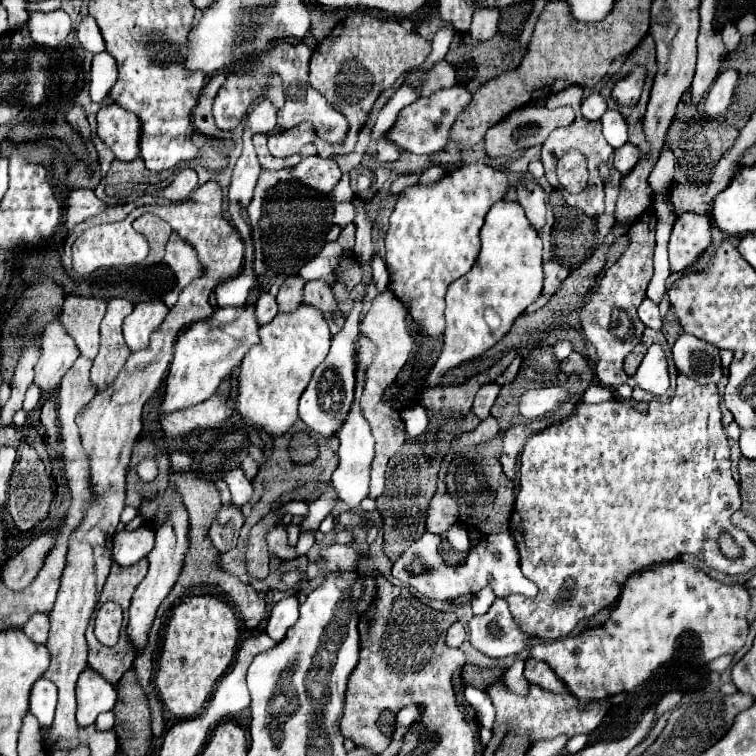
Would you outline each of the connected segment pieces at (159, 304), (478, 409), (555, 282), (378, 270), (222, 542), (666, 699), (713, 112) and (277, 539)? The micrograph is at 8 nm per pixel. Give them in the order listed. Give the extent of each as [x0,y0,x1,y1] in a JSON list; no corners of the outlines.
[[123,300,169,352],[471,382,501,420],[527,260,571,312],[371,248,387,292],[209,508,243,552],[656,690,682,717],[705,70,739,116],[267,524,295,560]]

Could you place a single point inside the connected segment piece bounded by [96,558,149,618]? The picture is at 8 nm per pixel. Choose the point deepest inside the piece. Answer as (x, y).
(121, 583)

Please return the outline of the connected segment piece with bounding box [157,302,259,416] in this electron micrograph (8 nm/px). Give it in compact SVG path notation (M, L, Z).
M247 302L239 308L219 308L211 318L201 320L193 324L189 330L185 330L177 344L175 344L175 356L169 368L167 384L165 384L165 396L159 406L159 416L167 416L177 410L185 410L189 406L195 406L199 402L205 402L211 398L225 378L227 372L231 372L243 358L243 354L259 342L259 324L255 318L255 304Z

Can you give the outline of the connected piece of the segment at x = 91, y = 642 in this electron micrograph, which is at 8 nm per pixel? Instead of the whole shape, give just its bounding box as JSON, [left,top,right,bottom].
[85,617,135,684]

